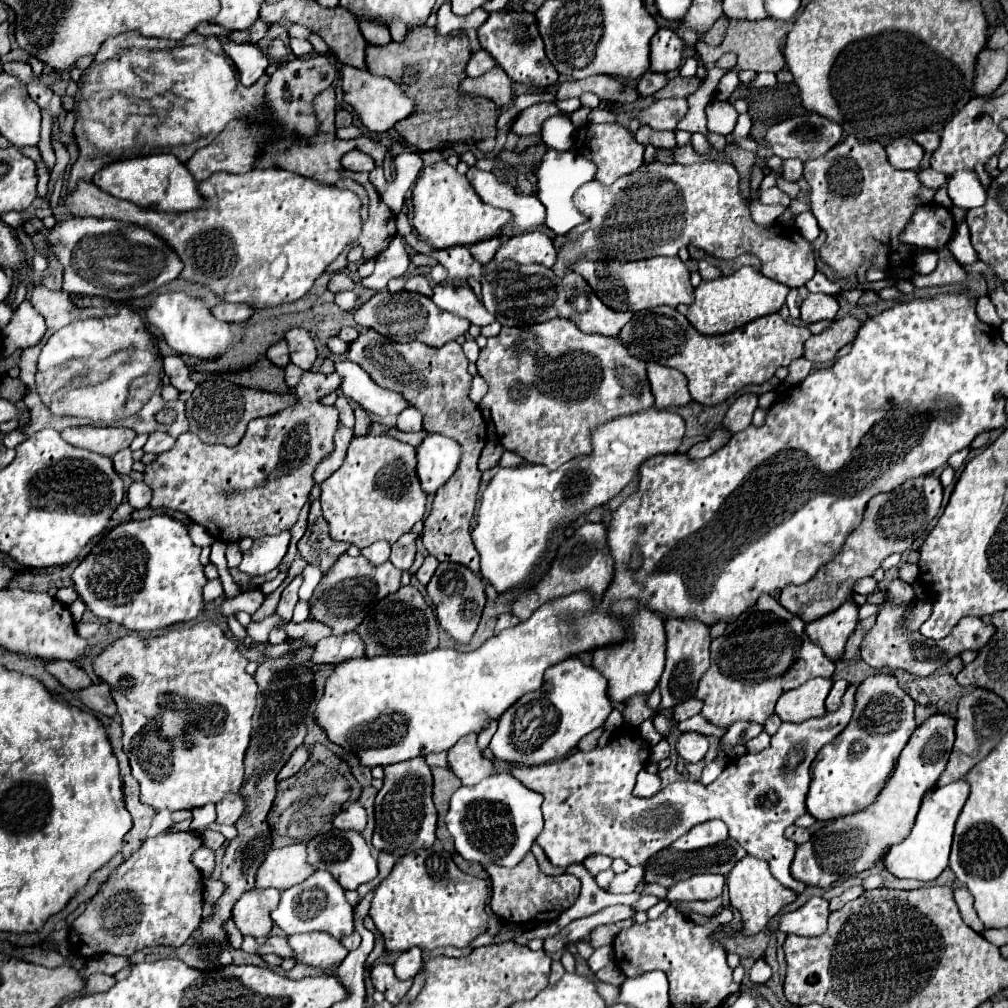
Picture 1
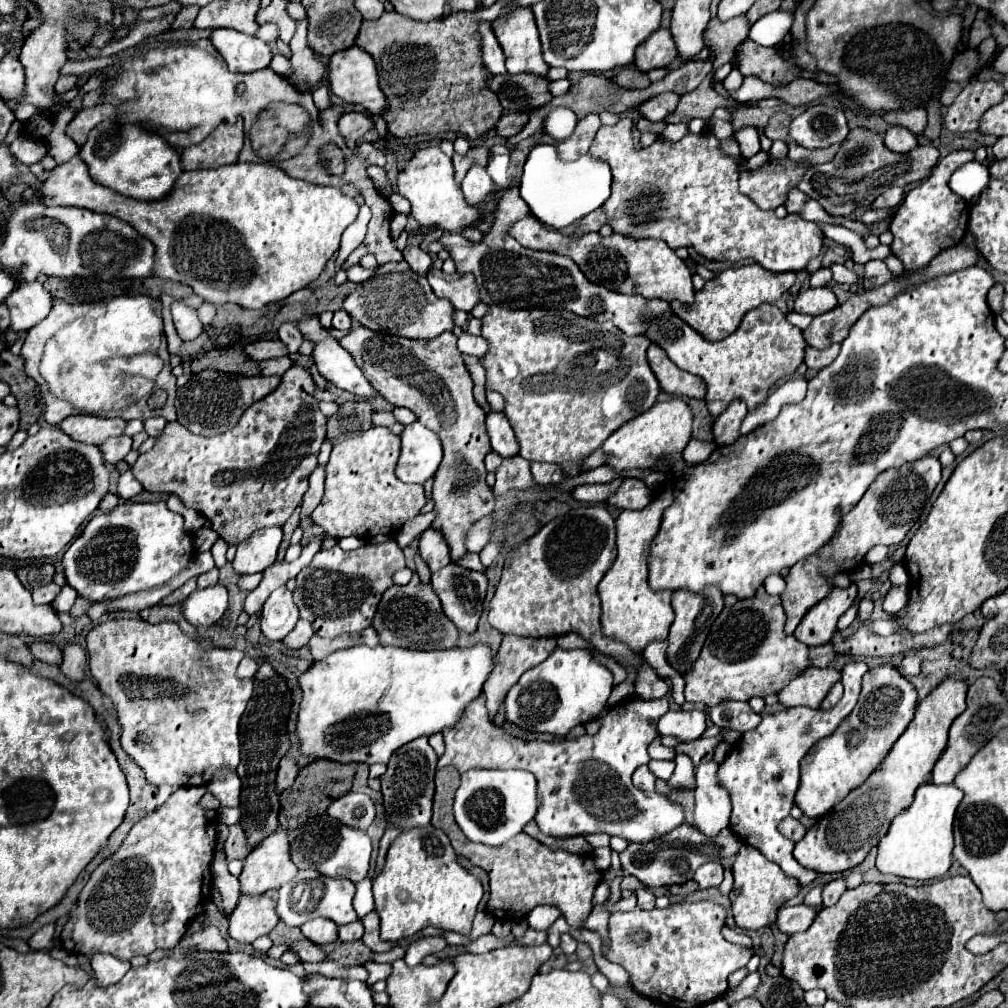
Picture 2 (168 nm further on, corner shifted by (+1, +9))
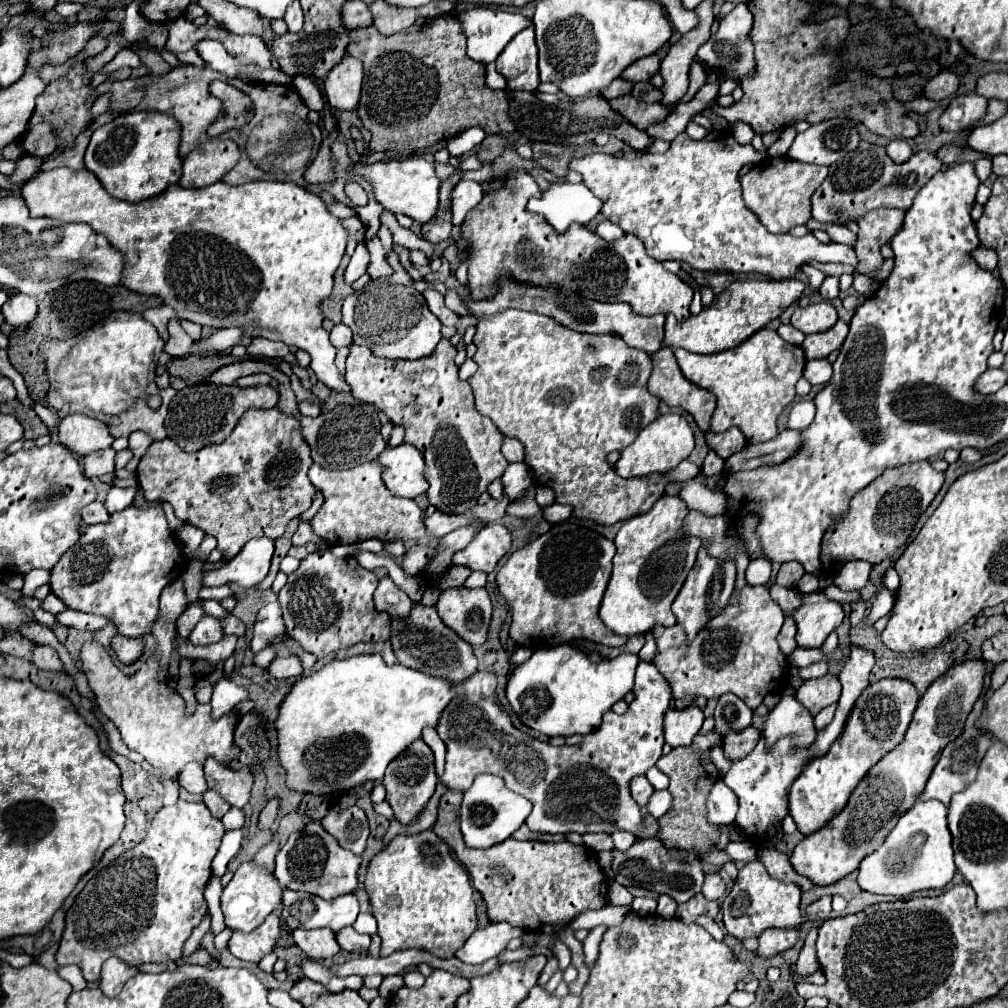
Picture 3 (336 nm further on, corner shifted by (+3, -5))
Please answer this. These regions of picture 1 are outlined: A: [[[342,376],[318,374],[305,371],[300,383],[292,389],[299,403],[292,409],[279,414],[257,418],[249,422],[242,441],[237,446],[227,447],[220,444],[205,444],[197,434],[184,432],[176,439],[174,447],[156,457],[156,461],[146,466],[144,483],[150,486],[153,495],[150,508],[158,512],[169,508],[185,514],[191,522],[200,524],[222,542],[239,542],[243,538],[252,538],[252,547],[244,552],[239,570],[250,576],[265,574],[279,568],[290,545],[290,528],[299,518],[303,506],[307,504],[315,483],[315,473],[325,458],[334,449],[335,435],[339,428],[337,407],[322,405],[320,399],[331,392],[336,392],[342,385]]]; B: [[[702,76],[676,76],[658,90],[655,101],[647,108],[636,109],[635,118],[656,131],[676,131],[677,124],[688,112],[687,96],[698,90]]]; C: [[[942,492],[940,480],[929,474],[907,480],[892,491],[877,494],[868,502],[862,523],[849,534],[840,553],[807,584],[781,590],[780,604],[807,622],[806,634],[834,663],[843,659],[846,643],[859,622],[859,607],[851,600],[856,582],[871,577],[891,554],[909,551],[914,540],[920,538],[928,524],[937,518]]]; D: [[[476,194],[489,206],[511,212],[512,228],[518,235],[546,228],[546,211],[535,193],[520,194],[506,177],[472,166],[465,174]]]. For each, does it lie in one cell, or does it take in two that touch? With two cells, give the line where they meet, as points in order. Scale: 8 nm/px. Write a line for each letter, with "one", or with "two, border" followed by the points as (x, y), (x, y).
A: two, border (288, 531), (280, 531), (253, 540)
B: two, border (686, 98), (677, 96), (655, 100)
C: two, border (850, 600), (844, 601), (830, 613), (826, 613), (822, 617), (807, 623)
D: one

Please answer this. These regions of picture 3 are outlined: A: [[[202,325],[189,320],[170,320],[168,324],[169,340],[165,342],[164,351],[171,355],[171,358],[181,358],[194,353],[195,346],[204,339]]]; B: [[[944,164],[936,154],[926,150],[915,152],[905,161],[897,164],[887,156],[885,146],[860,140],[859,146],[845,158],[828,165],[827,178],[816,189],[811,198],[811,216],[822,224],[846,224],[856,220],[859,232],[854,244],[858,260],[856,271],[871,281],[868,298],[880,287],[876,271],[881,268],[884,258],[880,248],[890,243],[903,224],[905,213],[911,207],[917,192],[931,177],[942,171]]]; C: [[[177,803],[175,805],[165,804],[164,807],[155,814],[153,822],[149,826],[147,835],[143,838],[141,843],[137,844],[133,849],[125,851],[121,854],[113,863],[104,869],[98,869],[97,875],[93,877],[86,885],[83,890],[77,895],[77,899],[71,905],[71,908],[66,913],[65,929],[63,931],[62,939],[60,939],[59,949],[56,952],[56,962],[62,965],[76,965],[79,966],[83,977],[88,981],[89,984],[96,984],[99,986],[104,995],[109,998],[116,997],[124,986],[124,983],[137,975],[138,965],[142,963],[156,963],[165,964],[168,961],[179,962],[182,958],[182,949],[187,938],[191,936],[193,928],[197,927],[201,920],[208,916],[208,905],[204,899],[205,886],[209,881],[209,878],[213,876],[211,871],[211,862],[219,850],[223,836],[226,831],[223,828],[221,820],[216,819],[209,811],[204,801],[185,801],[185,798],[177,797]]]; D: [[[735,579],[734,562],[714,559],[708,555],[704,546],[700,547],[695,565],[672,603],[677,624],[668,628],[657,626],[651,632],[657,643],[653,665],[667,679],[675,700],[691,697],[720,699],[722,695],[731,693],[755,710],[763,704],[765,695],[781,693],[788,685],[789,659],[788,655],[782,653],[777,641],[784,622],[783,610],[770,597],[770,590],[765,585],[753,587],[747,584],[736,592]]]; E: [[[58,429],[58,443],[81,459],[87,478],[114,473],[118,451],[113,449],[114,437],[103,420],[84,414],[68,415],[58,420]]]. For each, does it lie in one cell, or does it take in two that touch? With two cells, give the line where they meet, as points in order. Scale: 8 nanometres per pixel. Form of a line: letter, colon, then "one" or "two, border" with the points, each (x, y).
A: two, border (180, 320), (180, 326), (197, 343)
B: two, border (905, 212), (900, 208), (882, 207), (869, 210), (855, 219)
C: two, border (137, 968), (125, 963), (116, 956), (111, 956), (99, 969), (99, 977), (96, 984)
D: two, border (735, 591), (722, 610), (690, 642), (688, 643), (685, 640), (683, 629), (677, 624)
E: two, border (112, 446), (89, 452), (81, 459)

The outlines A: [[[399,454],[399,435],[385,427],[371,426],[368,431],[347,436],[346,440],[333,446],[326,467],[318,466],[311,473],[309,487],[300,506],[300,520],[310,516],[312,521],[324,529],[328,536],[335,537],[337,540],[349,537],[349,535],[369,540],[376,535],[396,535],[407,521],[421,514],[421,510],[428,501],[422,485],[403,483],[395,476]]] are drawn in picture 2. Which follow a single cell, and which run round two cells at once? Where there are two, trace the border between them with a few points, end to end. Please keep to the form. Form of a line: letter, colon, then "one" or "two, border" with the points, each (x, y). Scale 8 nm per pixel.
A: two, border (326, 467), (323, 473), (323, 493), (310, 516)

